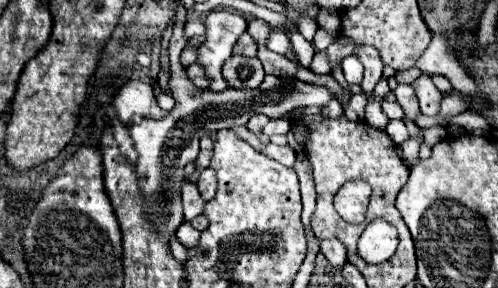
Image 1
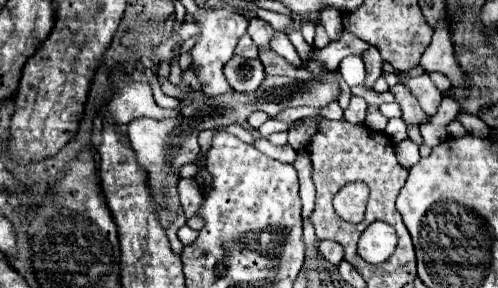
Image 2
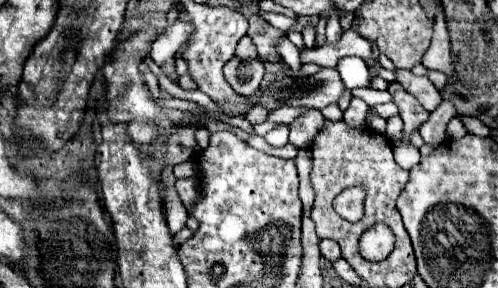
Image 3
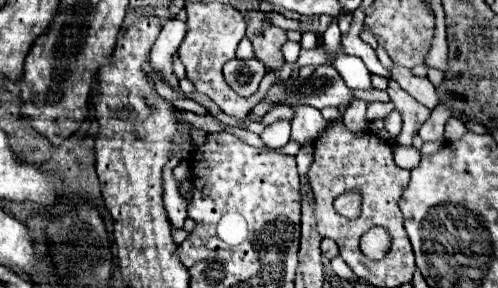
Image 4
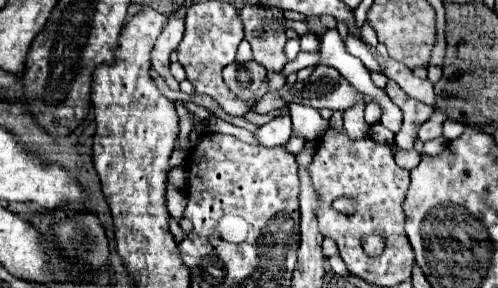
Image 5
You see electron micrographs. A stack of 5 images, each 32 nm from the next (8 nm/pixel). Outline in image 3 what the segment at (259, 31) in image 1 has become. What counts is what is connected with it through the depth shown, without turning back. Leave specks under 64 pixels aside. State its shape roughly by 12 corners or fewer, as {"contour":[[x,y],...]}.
{"contour":[[250,16],[248,36],[258,58],[276,60],[276,40],[284,34],[262,16]]}

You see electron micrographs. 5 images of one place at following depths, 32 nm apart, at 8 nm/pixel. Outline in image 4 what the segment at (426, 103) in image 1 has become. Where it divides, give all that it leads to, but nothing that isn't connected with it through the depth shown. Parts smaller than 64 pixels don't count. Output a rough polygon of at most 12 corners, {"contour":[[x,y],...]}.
{"contour":[[396,66],[392,78],[420,104],[434,110],[440,104],[434,84]]}

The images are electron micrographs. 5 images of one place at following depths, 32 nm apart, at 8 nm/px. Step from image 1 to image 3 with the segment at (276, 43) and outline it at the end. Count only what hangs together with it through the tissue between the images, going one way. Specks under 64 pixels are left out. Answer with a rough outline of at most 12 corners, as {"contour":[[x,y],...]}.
{"contour":[[288,38],[276,44],[278,54],[294,72],[300,71],[300,52]]}

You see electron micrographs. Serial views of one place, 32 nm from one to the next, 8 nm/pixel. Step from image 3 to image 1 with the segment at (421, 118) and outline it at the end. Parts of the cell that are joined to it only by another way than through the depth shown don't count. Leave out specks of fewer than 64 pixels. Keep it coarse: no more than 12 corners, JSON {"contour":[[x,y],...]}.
{"contour":[[398,84],[394,90],[406,118],[420,116],[412,86]]}

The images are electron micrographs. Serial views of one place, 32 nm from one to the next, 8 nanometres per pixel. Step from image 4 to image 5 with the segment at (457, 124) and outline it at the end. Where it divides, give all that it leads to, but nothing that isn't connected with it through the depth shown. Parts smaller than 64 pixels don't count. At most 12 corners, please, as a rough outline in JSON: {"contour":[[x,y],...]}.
{"contour":[[454,120],[444,122],[444,138],[454,140],[466,126]]}

